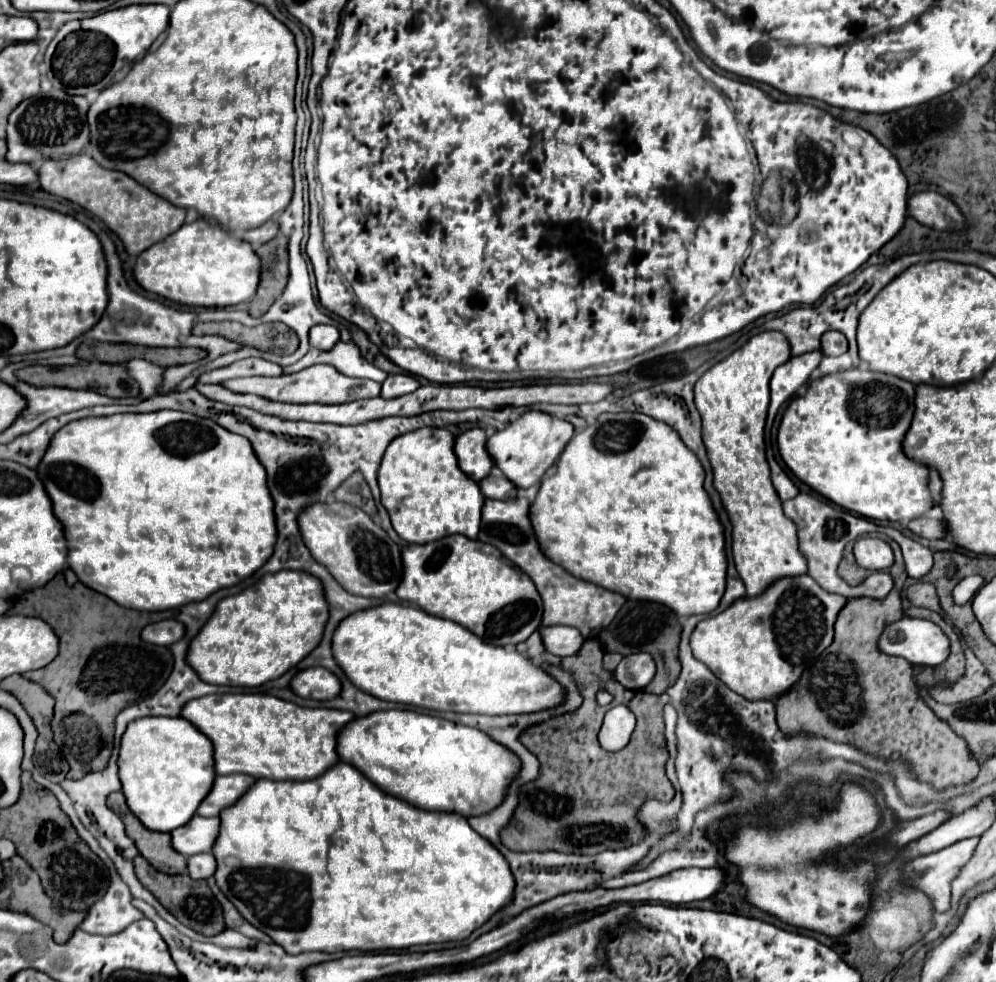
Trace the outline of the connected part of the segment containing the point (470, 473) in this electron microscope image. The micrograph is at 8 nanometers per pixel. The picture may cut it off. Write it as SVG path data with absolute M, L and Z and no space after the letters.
M472 428L456 436L454 452L460 470L474 482L480 482L490 474L492 458L486 452L486 434L482 428Z

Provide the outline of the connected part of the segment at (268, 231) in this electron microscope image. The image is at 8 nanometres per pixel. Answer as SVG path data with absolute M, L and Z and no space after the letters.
M268 220L268 222L266 222L264 226L260 226L260 228L242 232L242 240L246 240L246 242L252 244L252 246L260 246L260 244L272 240L276 234L278 234L278 226L276 226L276 222L274 222L274 220Z

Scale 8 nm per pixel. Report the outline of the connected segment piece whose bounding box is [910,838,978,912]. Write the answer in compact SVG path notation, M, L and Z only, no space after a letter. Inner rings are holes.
M966 838L954 842L948 848L942 848L940 852L918 856L916 862L910 862L912 870L920 874L916 882L920 882L920 888L932 896L936 912L950 910L950 882L968 864L968 858L972 858L976 844L978 838Z

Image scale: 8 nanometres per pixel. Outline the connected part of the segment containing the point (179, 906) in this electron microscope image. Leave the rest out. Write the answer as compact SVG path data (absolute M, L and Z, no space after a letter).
M140 856L134 858L134 872L136 872L136 878L142 882L142 886L146 890L150 890L158 898L158 902L170 914L174 914L184 926L190 926L204 936L214 936L226 928L224 918L220 914L220 904L212 896L206 880L192 880L188 874L166 876L162 872L156 872L152 866L148 866L148 862L144 862L144 858L140 858Z

